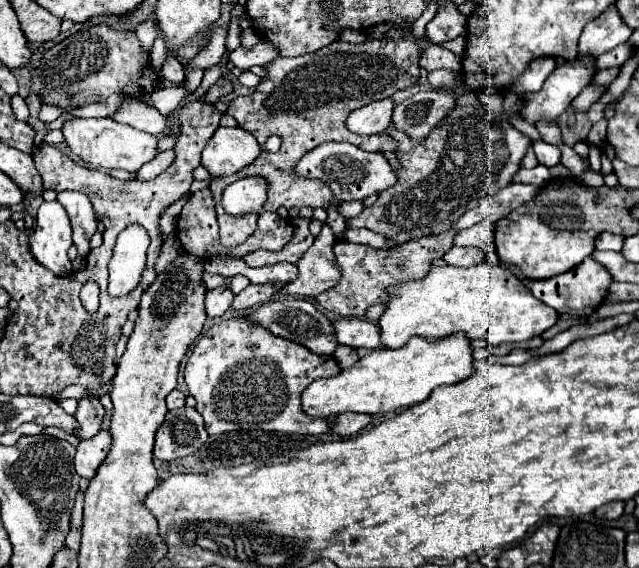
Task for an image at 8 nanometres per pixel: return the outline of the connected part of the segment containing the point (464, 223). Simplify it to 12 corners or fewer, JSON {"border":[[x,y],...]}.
{"border":[[511,183],[487,195],[453,229],[467,229],[483,219],[499,221],[529,203],[537,187]]}

